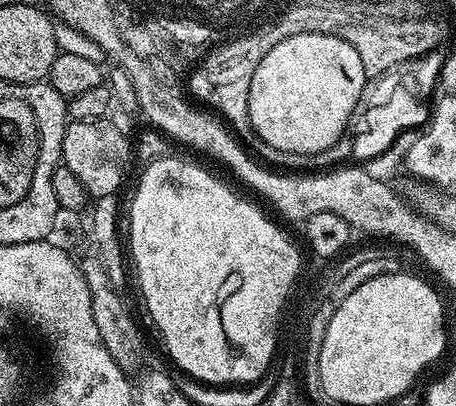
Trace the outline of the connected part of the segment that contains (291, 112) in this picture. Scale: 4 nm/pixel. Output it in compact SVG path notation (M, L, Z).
M298 30L267 50L251 78L251 126L275 150L314 156L339 142L358 111L366 81L355 46L337 36Z

